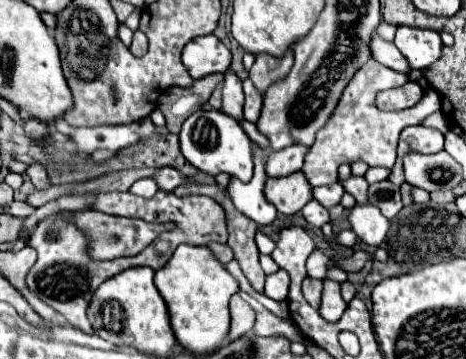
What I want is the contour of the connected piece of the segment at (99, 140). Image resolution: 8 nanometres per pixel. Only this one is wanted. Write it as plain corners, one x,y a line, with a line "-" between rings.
150,117
141,121
130,123
130,125
102,125
92,129
74,129
64,119
56,123
56,129
64,135
72,135
78,149
84,153
92,153
96,149
110,149
120,151
124,147
130,147
154,133
154,123

